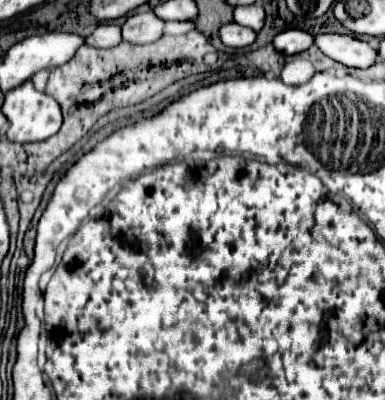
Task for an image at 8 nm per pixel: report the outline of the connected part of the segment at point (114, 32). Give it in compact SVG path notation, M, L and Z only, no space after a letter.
M100 23L92 35L86 37L86 45L92 45L92 47L114 47L118 45L122 39L120 39L120 27L118 25L106 25L106 23Z

